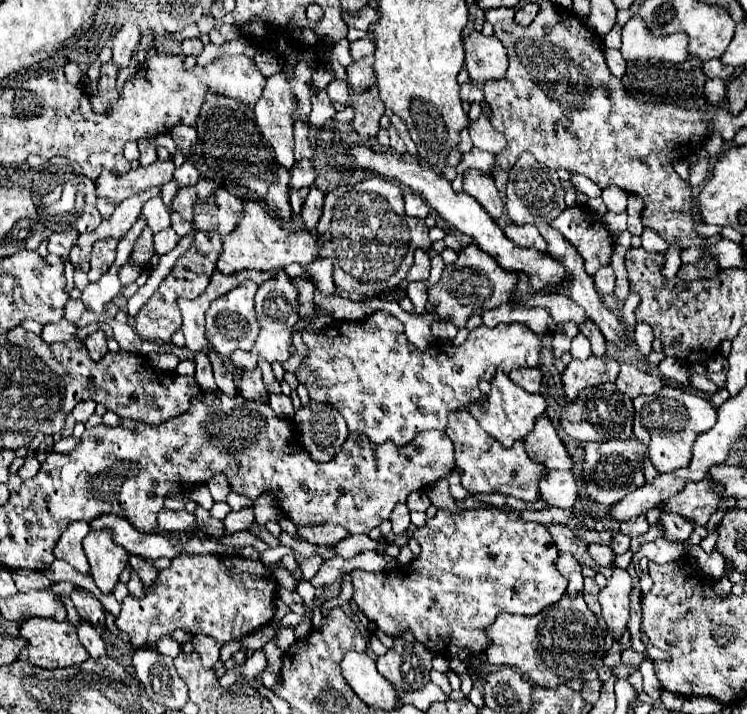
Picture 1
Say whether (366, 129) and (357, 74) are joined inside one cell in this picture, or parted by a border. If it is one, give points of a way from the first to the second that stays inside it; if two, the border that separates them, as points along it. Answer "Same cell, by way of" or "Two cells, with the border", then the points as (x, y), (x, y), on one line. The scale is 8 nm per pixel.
Two cells, with the border (348, 84), (357, 93), (365, 92), (368, 88), (376, 85)

